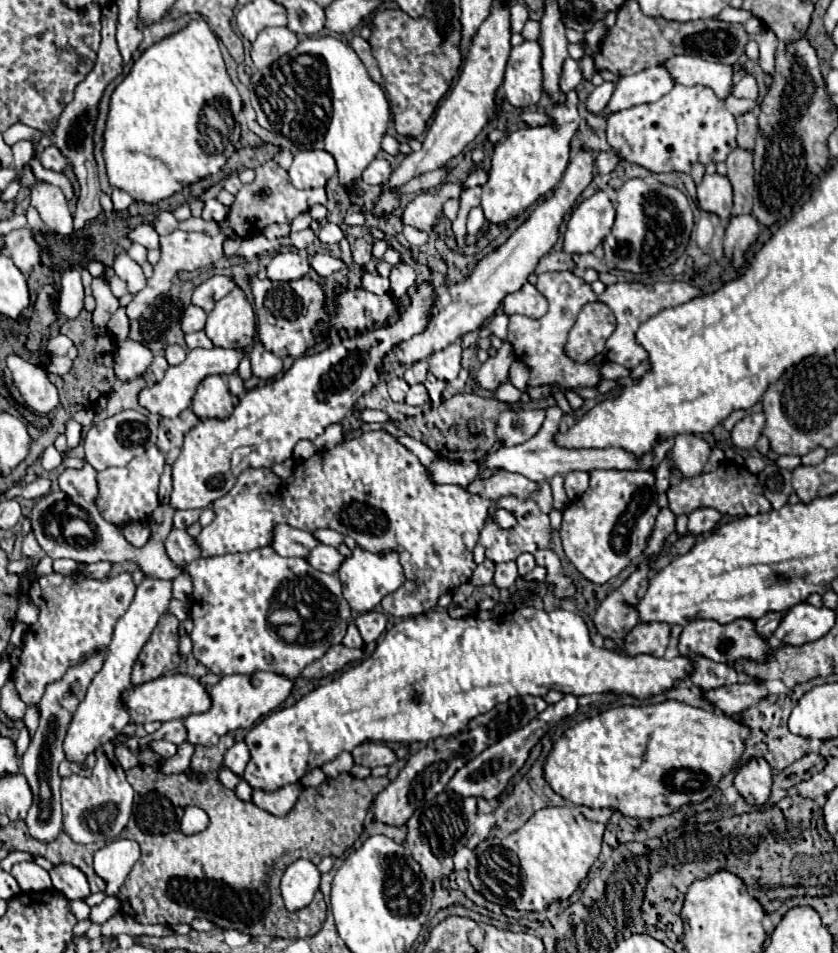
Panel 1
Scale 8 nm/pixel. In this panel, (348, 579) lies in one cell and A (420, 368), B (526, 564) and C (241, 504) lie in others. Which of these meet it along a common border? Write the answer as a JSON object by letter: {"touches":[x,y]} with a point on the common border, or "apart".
{"A":"apart","B":"apart","C":{"touches":[398,562]}}

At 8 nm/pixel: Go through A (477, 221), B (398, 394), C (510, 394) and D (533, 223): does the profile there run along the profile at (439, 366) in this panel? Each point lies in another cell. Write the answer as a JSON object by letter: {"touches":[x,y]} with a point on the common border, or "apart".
{"A":"apart","B":"apart","C":"apart","D":{"touches":[442,348]}}

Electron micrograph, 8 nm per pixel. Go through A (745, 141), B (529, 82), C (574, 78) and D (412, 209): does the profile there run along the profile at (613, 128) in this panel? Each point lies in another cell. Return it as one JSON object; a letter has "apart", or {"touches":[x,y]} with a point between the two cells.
{"A":{"touches":[737,132]},"B":"apart","C":"apart","D":"apart"}

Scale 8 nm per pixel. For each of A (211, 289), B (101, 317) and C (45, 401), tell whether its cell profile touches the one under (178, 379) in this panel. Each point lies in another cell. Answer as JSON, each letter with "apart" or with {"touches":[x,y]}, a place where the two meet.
{"A":"apart","B":"apart","C":"apart"}

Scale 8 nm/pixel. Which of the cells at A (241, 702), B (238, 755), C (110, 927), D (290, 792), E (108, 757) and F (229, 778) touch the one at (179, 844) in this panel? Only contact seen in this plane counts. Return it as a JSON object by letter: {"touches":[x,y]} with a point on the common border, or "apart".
{"A":{"touches":[216,743]},"B":{"touches":[224,752]},"C":{"touches":[140,922]},"D":{"touches":[278,815]},"E":{"touches":[133,801]},"F":{"touches":[221,782]}}

